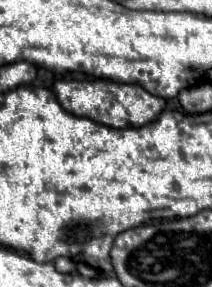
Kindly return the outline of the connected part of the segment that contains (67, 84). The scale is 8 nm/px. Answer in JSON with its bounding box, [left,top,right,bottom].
[52,79,164,127]

